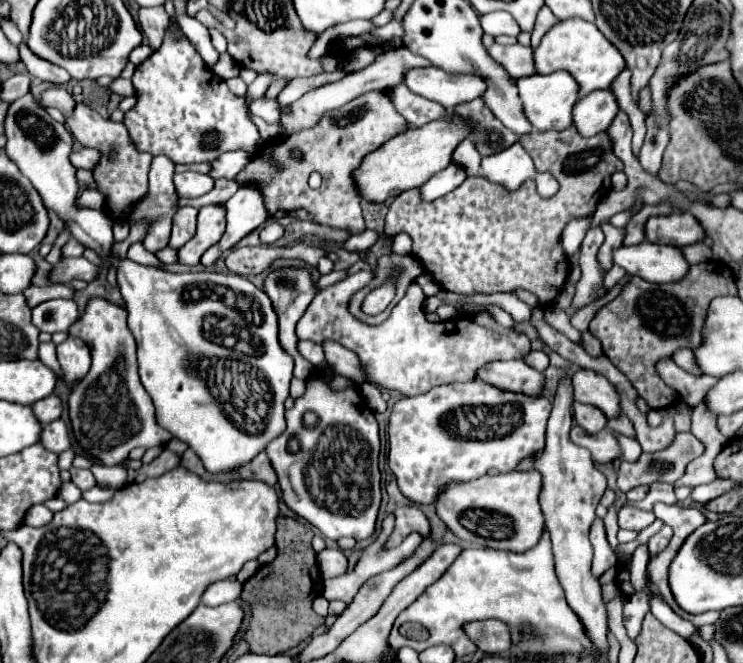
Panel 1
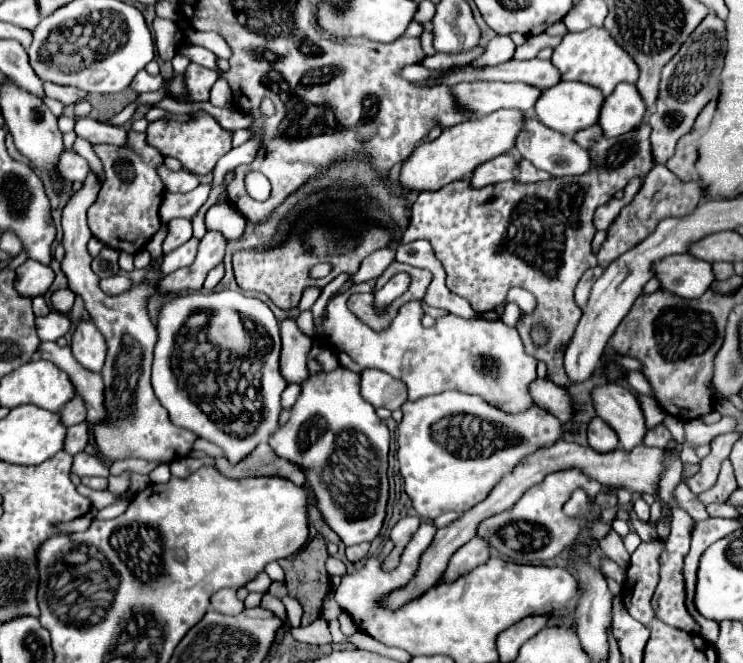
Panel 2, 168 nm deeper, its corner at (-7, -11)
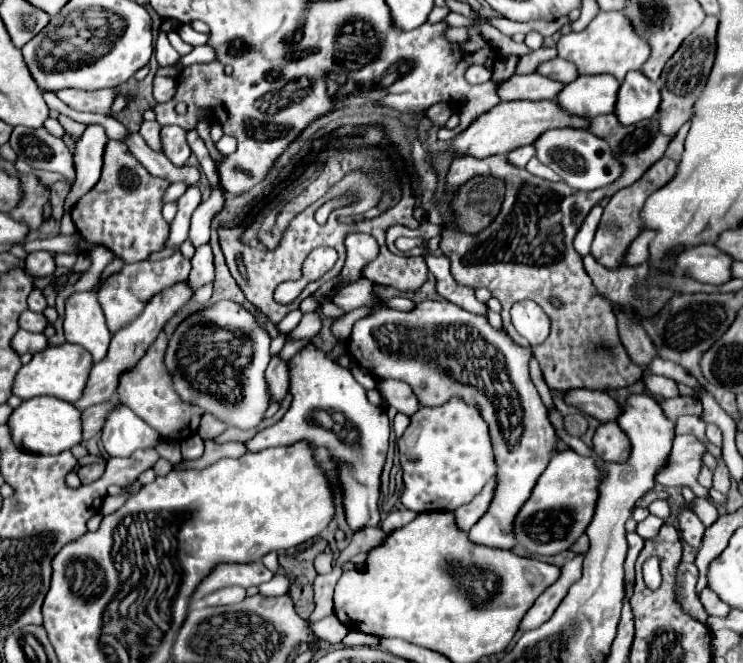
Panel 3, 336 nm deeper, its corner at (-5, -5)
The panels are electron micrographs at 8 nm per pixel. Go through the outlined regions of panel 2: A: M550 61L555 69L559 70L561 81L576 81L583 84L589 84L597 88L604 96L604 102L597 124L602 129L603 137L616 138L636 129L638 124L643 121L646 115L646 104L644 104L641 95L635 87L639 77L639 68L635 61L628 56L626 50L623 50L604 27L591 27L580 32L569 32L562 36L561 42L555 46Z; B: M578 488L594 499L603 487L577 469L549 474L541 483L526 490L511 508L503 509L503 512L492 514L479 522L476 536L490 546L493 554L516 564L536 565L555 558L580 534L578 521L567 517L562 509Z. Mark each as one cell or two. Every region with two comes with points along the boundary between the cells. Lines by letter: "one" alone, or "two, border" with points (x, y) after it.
A: two, border (634, 84), (621, 82), (604, 97)
B: one

